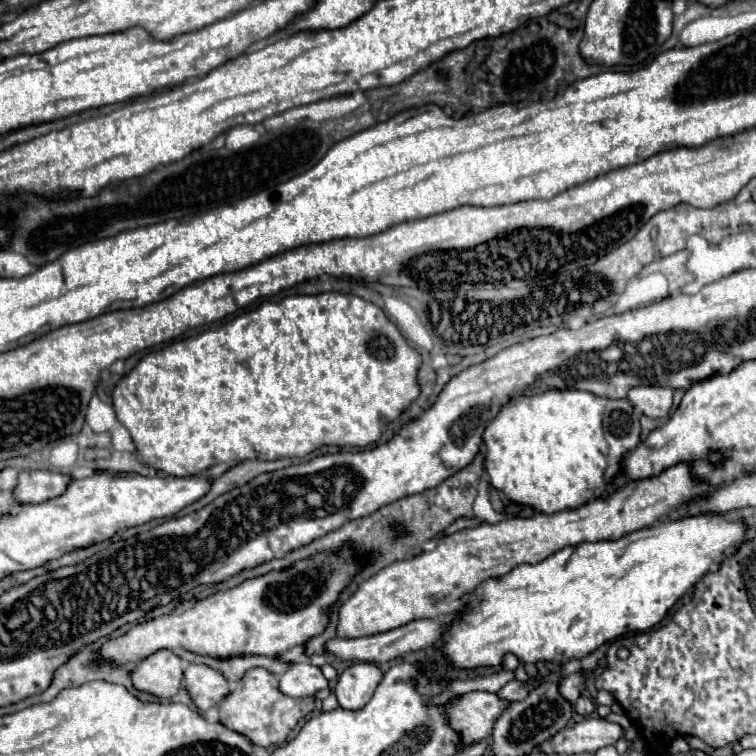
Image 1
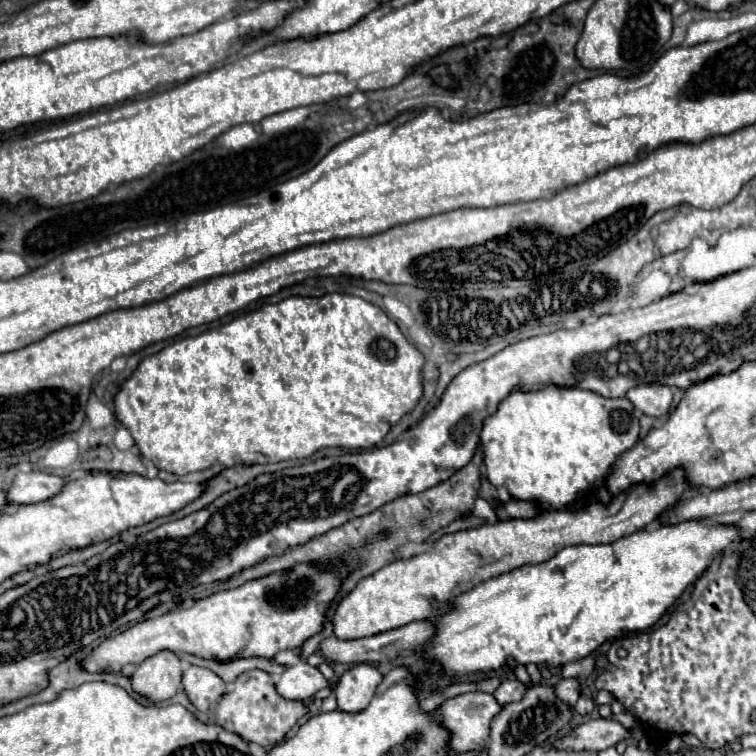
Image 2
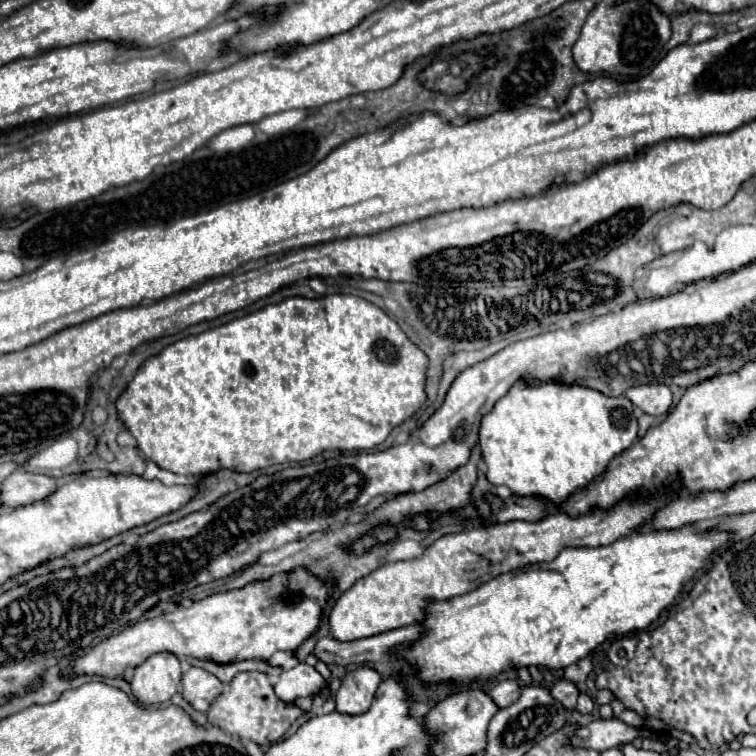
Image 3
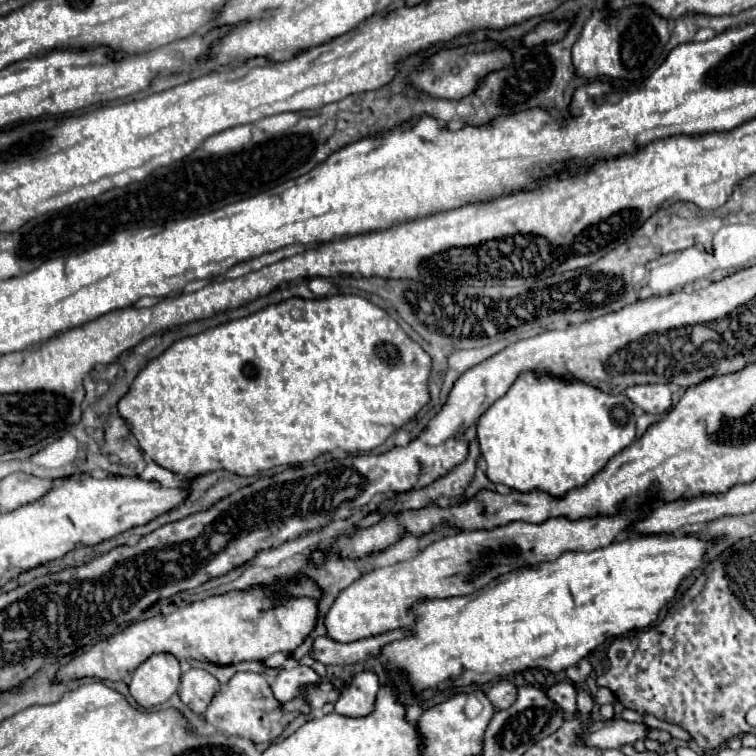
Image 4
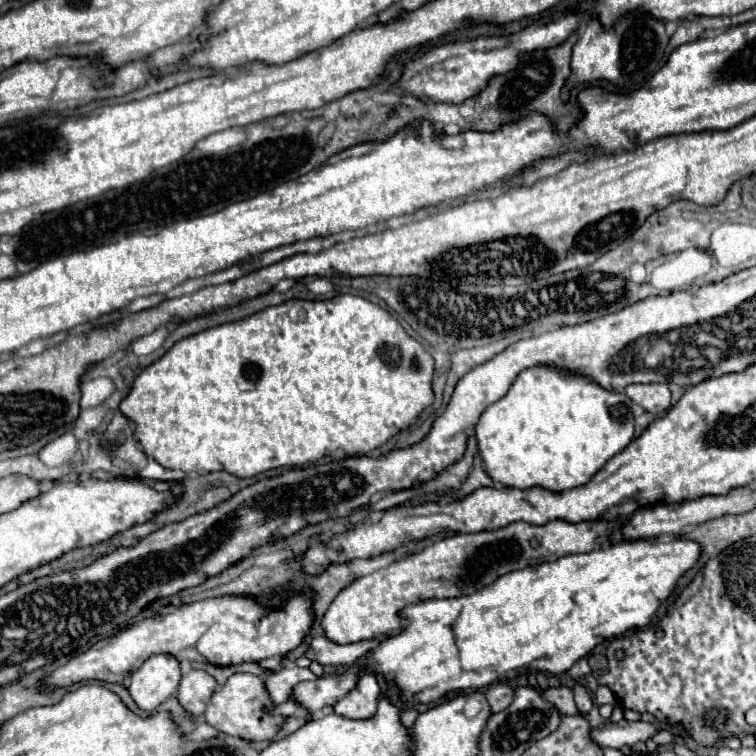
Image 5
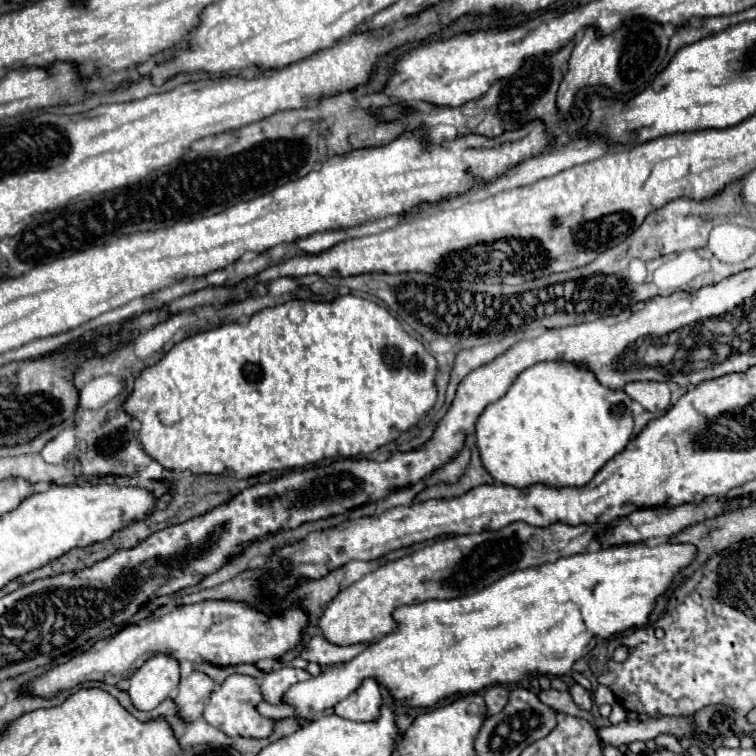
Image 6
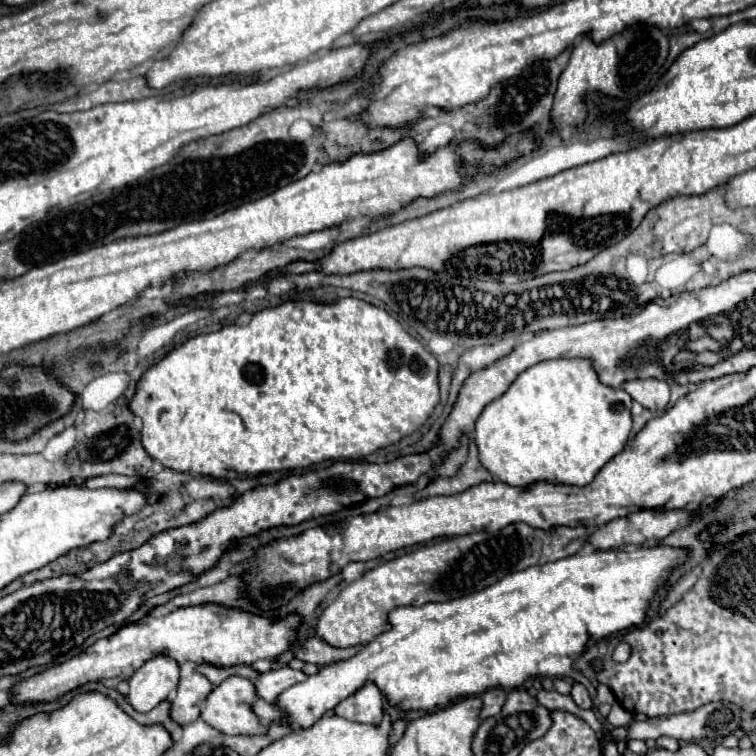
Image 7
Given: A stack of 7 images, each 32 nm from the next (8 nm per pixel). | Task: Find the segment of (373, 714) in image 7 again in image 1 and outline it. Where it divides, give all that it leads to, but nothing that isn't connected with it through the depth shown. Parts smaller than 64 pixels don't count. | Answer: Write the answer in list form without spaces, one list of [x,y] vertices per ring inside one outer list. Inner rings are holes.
[[[356,662],[346,668],[334,688],[340,708],[344,710],[360,710],[372,698],[376,686],[382,680],[382,672],[376,664]]]

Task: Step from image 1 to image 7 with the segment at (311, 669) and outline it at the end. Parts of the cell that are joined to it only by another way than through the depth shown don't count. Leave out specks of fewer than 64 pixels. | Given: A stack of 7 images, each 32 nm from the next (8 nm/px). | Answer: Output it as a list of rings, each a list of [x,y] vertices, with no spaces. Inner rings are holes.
[[[284,666],[284,668],[260,674],[254,686],[256,686],[256,694],[272,704],[280,692],[294,686],[296,682],[302,682],[304,678],[306,678],[306,674],[302,670],[292,670],[292,668]]]

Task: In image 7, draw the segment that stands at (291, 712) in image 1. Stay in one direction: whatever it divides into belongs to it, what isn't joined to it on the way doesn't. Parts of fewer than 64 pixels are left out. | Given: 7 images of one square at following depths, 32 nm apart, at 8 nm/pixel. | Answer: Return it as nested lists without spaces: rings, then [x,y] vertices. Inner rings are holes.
[[[230,676],[208,694],[200,718],[228,736],[264,734],[266,726],[258,722],[250,708],[256,698],[254,684],[248,678]]]

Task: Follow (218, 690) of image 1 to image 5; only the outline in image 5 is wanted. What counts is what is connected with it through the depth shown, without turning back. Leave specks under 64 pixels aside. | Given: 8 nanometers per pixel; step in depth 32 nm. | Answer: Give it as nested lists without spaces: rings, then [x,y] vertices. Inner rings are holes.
[[[192,670],[190,674],[182,676],[176,698],[192,718],[200,718],[216,686],[218,684],[210,674],[206,674],[204,670]]]

